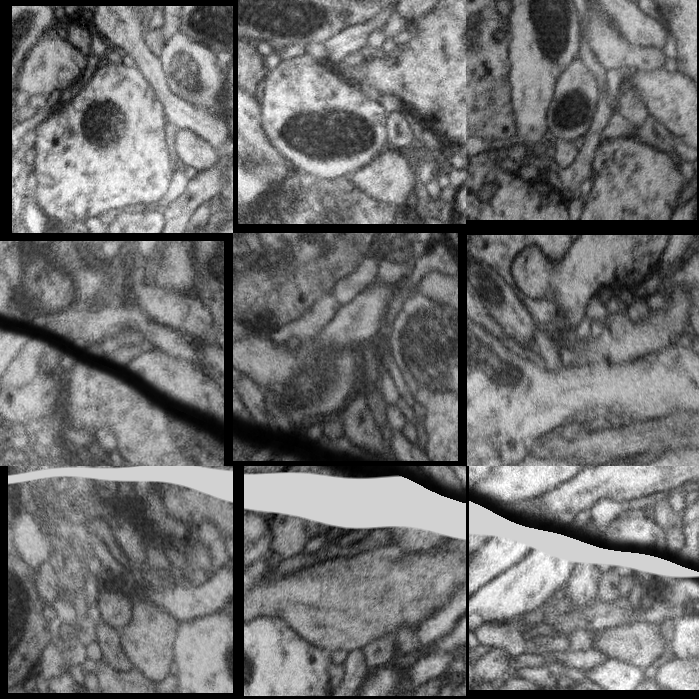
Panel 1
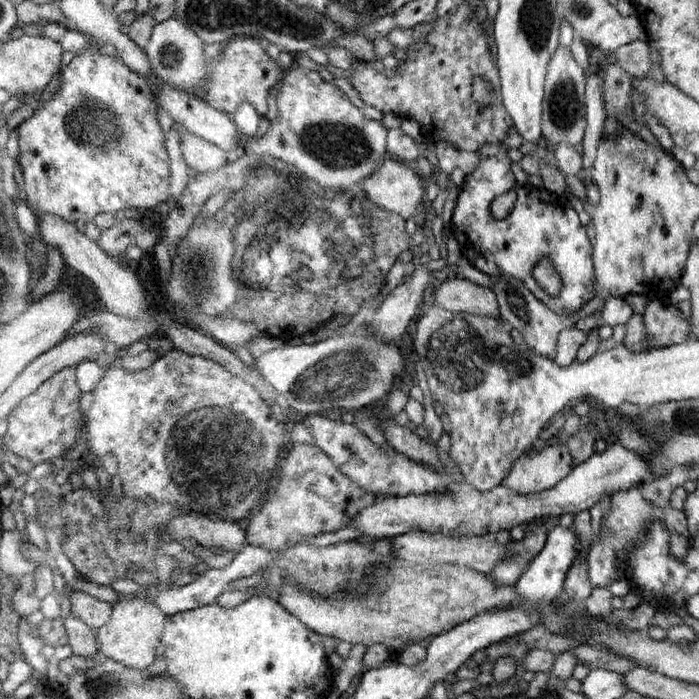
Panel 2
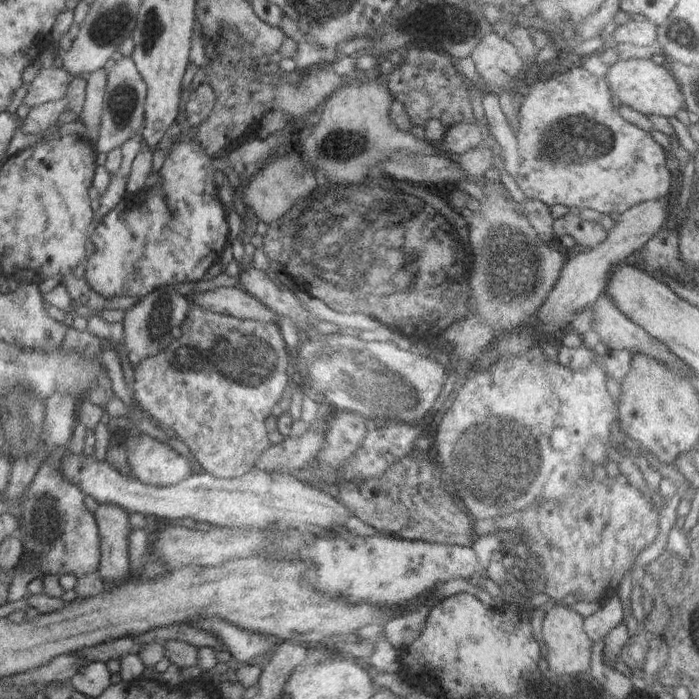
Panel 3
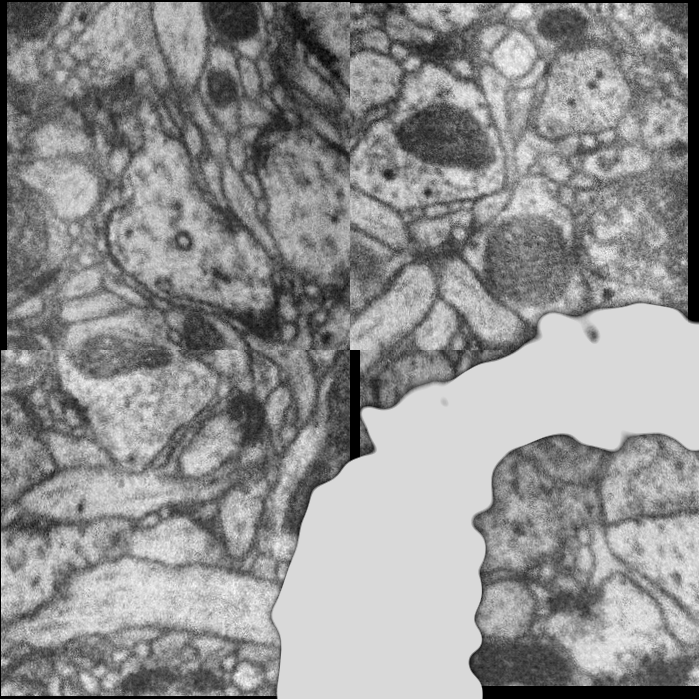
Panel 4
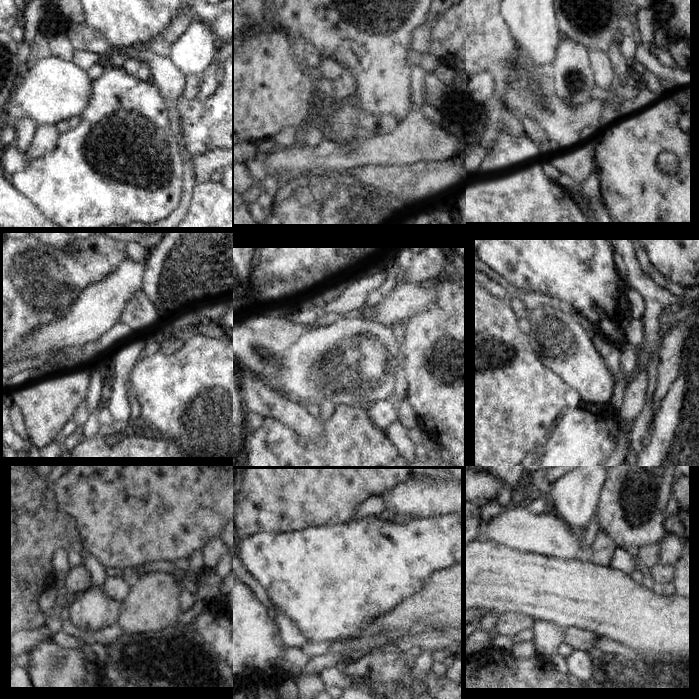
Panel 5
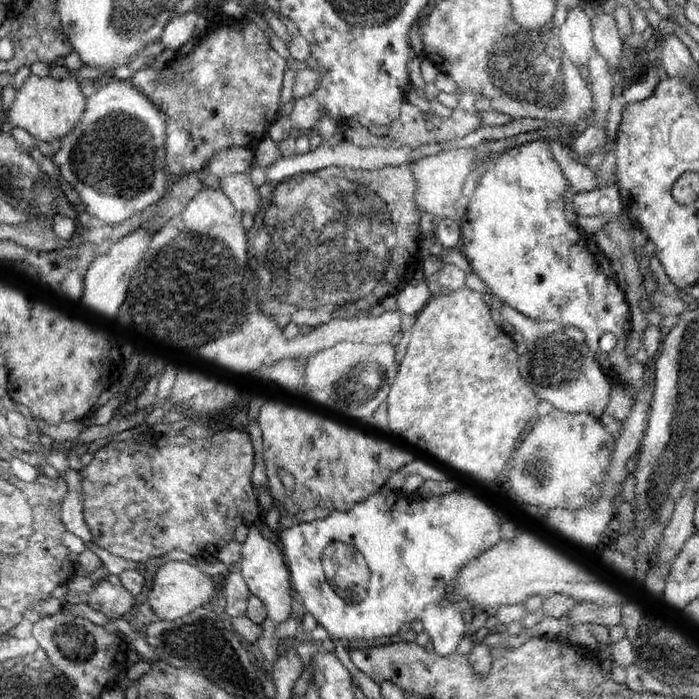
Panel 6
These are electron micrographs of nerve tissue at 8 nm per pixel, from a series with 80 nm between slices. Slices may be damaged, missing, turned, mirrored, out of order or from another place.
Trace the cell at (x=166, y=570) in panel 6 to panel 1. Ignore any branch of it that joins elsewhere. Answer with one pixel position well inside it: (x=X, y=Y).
(x=150, y=644)

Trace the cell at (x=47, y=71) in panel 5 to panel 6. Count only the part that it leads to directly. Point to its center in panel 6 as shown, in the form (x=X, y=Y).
(x=50, y=110)

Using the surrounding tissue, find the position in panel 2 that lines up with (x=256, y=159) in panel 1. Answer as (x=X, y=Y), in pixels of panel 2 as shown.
(x=264, y=176)

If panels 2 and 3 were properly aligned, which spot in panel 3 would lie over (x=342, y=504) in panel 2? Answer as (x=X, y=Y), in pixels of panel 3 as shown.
(x=381, y=507)

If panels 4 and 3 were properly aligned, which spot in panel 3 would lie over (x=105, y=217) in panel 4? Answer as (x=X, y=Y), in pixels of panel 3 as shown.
(x=229, y=211)

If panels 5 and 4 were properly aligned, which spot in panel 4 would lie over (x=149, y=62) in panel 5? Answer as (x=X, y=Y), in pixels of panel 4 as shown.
(x=472, y=61)

